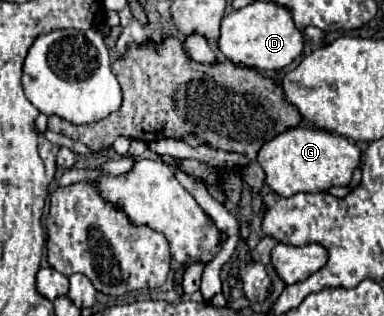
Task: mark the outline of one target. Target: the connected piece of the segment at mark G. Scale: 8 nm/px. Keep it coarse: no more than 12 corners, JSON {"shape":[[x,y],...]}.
{"shape":[[288,129],[258,151],[282,197],[348,185],[360,149]]}

